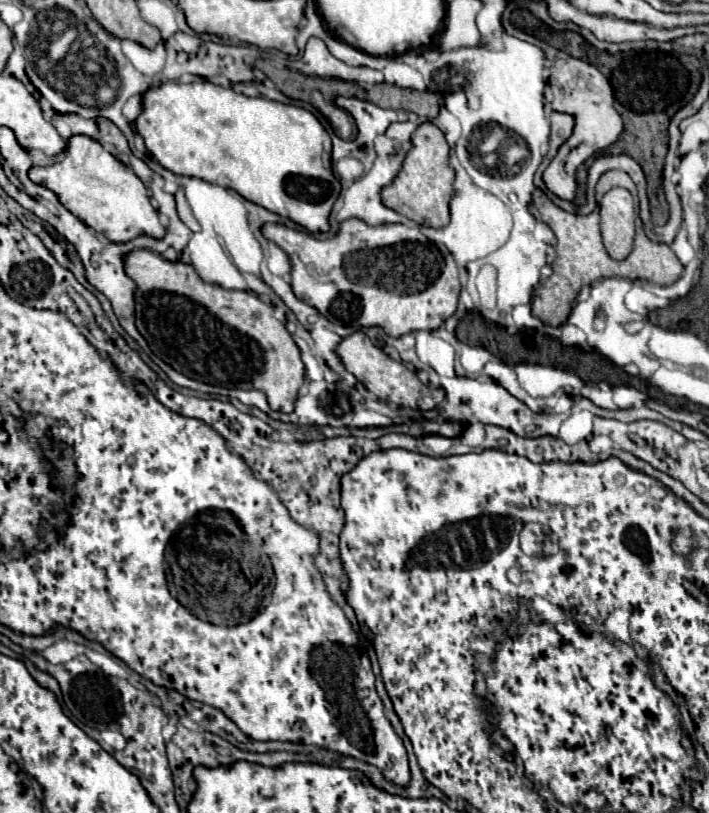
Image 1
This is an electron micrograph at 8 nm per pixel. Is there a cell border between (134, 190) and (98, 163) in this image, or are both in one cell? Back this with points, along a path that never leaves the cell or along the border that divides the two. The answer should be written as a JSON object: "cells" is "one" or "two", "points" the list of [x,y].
{"cells":"one","points":[[114,179]]}

